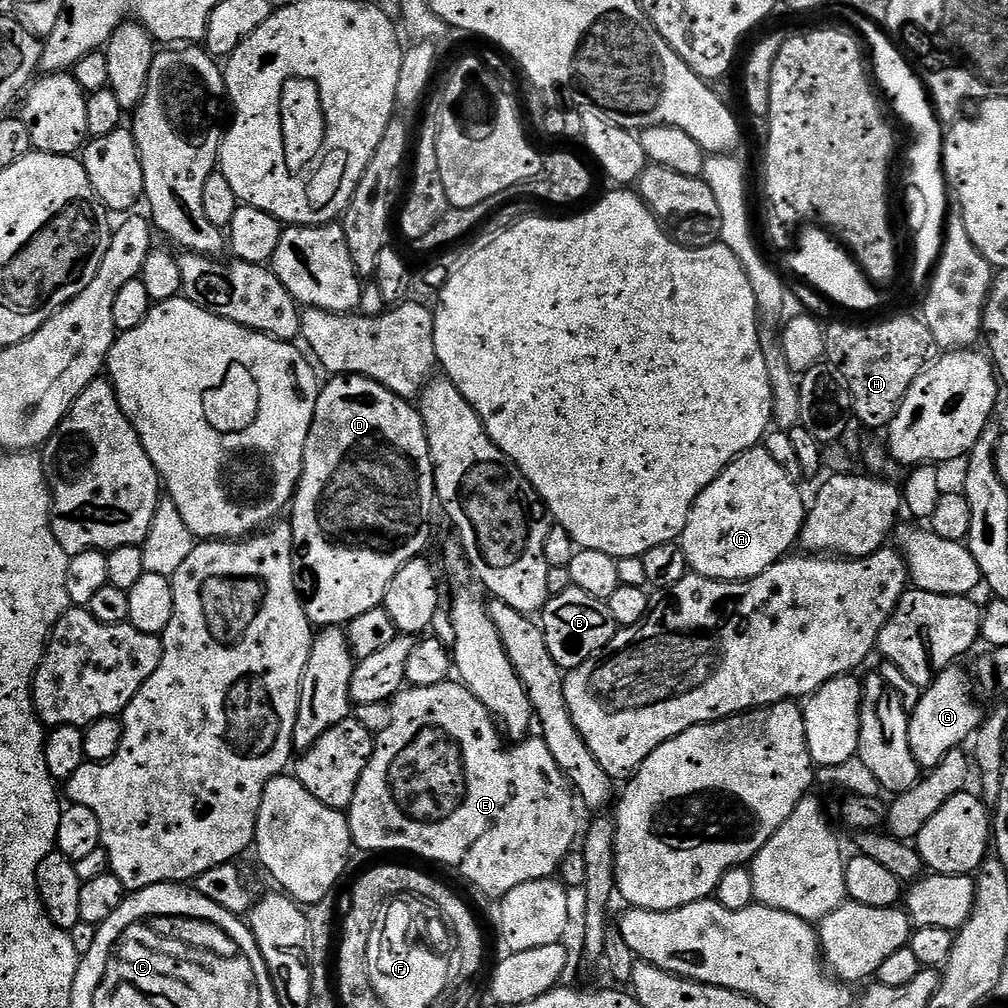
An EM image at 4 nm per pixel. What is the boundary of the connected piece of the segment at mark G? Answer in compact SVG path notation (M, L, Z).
M960 666L940 672L934 678L934 682L921 691L917 708L908 717L910 750L921 769L936 768L942 762L942 758L950 754L950 750L973 739L982 719L982 711L980 712L979 706L976 705L975 698L977 699L970 687L969 673L965 669L963 672Z

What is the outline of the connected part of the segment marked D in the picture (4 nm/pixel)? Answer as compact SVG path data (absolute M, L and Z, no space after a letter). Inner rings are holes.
M332 376L321 387L320 397L314 410L314 418L310 426L310 434L306 438L306 450L302 462L302 474L296 487L296 495L290 505L290 523L292 526L292 547L294 549L294 582L304 601L304 612L308 621L320 628L347 626L358 614L366 614L366 610L374 610L384 603L384 592L394 582L394 574L406 566L406 562L417 559L420 552L428 544L432 536L432 503L437 503L436 479L432 469L432 455L428 439L424 433L424 423L419 411L409 401L396 396L386 386L374 382L365 376Z

